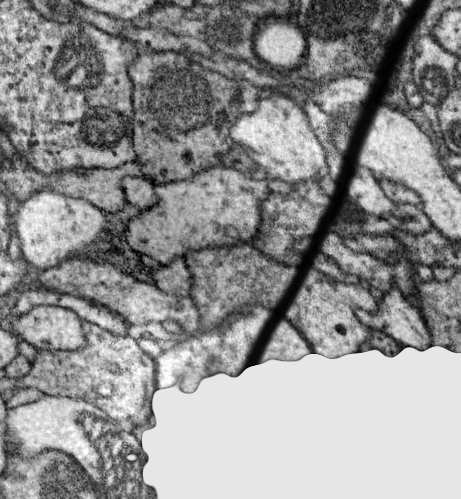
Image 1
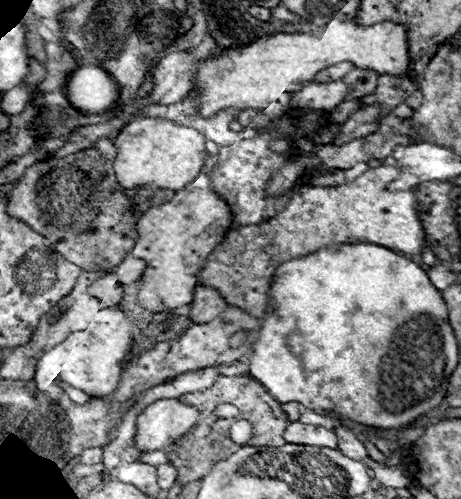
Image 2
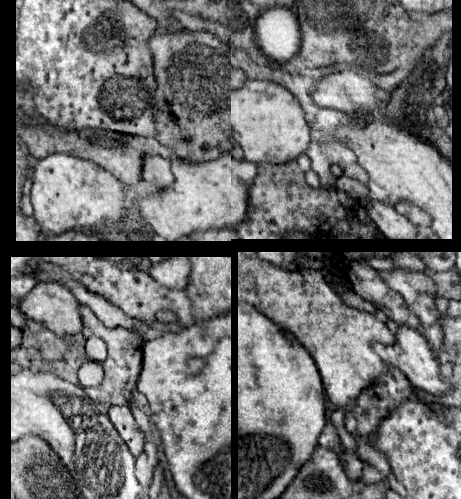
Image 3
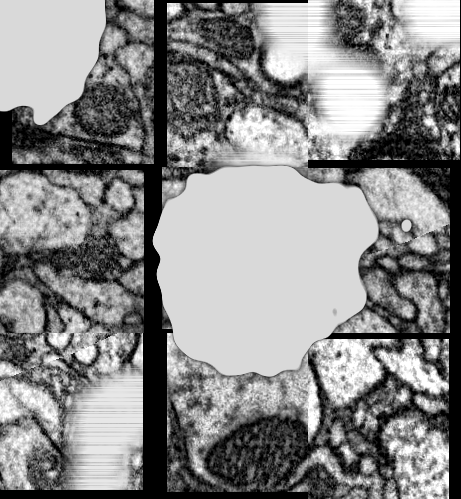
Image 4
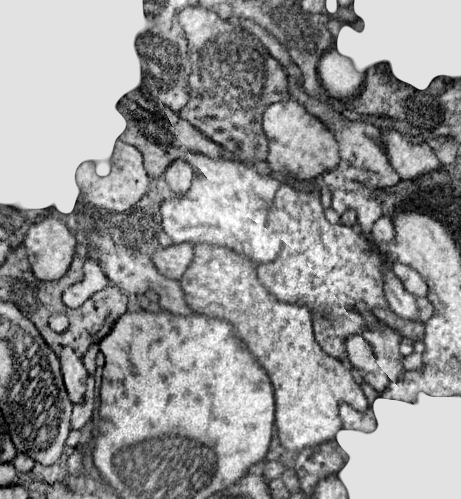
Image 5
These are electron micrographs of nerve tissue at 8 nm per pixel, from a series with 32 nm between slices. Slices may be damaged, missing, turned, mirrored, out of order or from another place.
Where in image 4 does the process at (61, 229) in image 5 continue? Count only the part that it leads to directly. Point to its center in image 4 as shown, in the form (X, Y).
(19, 305)

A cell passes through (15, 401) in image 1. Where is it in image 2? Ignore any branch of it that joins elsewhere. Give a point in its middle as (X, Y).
(189, 494)

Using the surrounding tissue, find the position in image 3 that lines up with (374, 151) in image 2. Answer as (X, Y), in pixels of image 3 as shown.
(390, 306)

